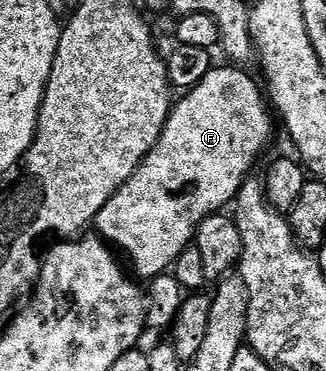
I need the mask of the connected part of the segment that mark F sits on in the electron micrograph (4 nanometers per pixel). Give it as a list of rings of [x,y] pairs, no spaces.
[[[214,66],[203,82],[182,96],[185,97],[174,103],[169,121],[153,151],[147,154],[132,178],[114,194],[111,202],[99,210],[95,221],[101,239],[123,256],[125,252],[126,261],[133,260],[132,271],[138,277],[164,276],[174,267],[185,249],[194,243],[197,228],[206,218],[218,215],[224,204],[232,205],[236,201],[242,184],[250,179],[253,163],[260,158],[261,151],[273,136],[274,113],[265,109],[266,97],[263,92],[261,97],[251,77],[233,68]]]

